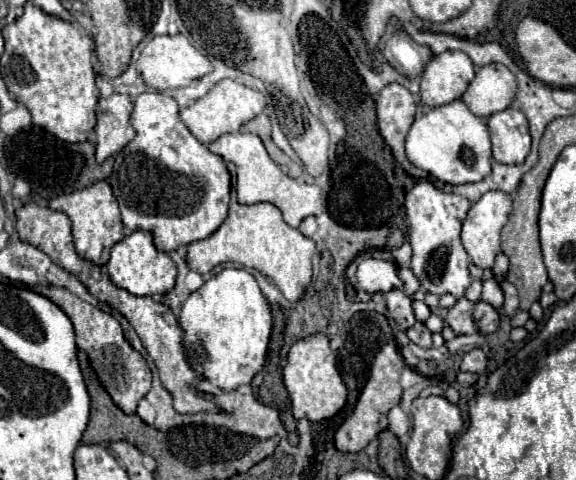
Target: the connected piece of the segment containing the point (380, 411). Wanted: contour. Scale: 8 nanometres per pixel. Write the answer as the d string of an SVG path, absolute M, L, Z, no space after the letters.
M384 345L380 349L380 353L374 357L368 383L364 385L364 389L358 397L354 413L338 427L338 431L334 435L336 449L340 449L340 451L362 451L372 439L378 437L380 431L384 431L388 427L386 415L394 405L400 403L400 397L402 397L402 387L398 383L402 367L404 367L404 357L402 357L400 349L396 345Z

